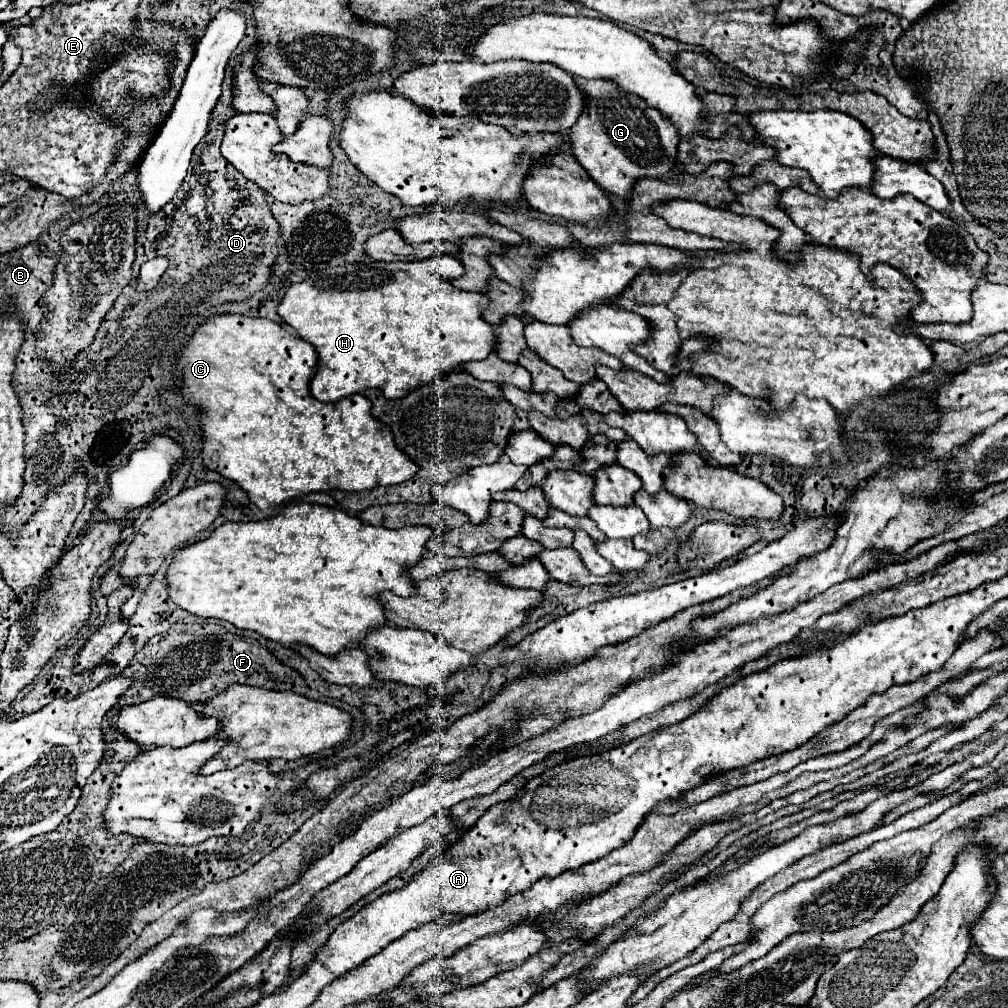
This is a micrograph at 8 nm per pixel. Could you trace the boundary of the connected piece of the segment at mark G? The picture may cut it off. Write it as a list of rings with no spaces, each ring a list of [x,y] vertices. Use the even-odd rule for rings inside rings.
[[[574,77],[578,89],[586,93],[584,97],[584,111],[576,119],[576,123],[570,127],[570,145],[576,161],[588,171],[588,175],[596,181],[598,187],[604,191],[610,191],[622,199],[628,199],[632,195],[632,185],[638,177],[672,177],[678,175],[676,167],[676,153],[678,153],[678,143],[680,143],[680,133],[668,117],[664,117],[660,111],[644,103],[638,95],[626,93],[620,89],[614,81],[588,81]]]

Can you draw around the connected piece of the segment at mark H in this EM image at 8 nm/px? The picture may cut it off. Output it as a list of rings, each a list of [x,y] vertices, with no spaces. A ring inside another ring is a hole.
[[[446,253],[410,263],[376,263],[366,257],[352,265],[328,267],[294,283],[280,301],[278,315],[298,337],[314,345],[318,353],[316,373],[310,379],[310,395],[318,401],[332,403],[368,387],[376,387],[386,399],[400,399],[408,395],[408,391],[422,387],[422,383],[432,383],[444,371],[454,371],[460,369],[462,363],[488,357],[488,353],[496,349],[496,335],[494,327],[480,315],[490,299],[484,293],[456,289],[450,279],[462,273],[464,267],[460,261]]]

